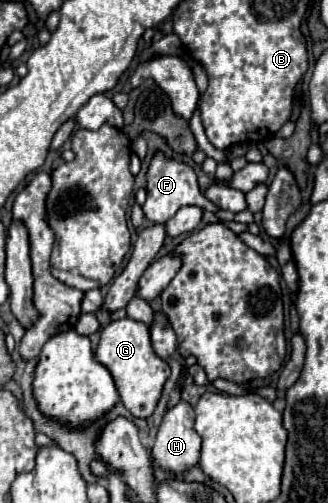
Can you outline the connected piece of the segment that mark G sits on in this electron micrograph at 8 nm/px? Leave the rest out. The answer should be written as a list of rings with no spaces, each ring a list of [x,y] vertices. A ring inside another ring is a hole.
[[[80,314],[76,330],[80,334],[100,332],[100,342],[96,348],[96,360],[102,362],[110,370],[122,404],[138,418],[150,416],[154,412],[158,400],[160,400],[164,382],[170,376],[170,366],[154,354],[154,348],[150,342],[150,328],[144,322],[132,320],[132,318],[114,320],[106,326],[102,326],[94,314]]]

